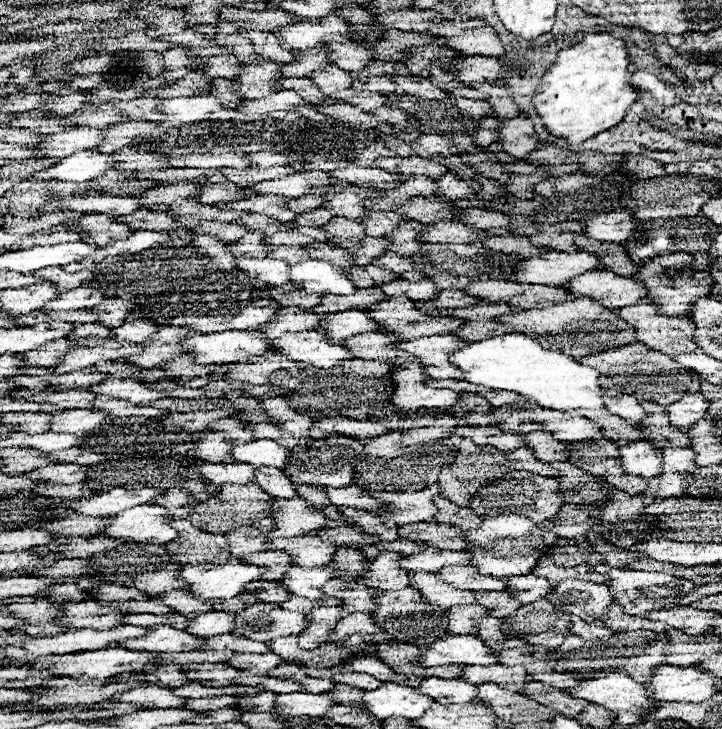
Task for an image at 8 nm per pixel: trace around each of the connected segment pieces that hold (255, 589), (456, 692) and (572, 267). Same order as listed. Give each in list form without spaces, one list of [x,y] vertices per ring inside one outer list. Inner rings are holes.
[[[256,580],[250,582],[246,586],[246,590],[254,596],[258,596],[258,600],[262,602],[276,602],[282,604],[286,600],[290,600],[290,592],[286,592],[286,586],[282,582],[272,582],[272,580]]]
[[[424,678],[420,692],[432,696],[440,704],[464,704],[476,698],[476,684],[470,684],[462,678]]]
[[[552,250],[518,262],[516,274],[510,276],[510,280],[528,282],[528,284],[562,286],[566,284],[566,280],[598,268],[600,268],[600,258],[596,254],[588,254],[588,252],[568,254],[568,252]]]

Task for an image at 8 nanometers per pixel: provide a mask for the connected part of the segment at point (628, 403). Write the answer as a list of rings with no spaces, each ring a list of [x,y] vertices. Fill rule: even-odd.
[[[604,390],[604,402],[606,402],[610,414],[618,414],[618,416],[630,420],[632,424],[638,424],[648,418],[642,404],[634,396],[620,394],[620,392],[616,394],[614,390]]]

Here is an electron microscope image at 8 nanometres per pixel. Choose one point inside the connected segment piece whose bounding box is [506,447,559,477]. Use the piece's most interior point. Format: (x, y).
(522, 458)

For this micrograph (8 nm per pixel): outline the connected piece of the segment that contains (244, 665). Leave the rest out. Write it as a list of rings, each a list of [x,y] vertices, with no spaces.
[[[274,652],[266,654],[234,654],[232,660],[228,660],[230,666],[248,670],[250,674],[266,674],[282,664],[282,658]]]

